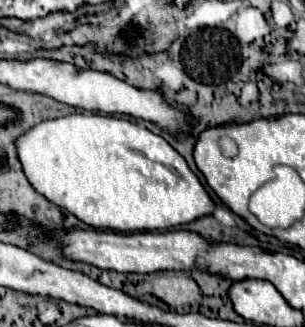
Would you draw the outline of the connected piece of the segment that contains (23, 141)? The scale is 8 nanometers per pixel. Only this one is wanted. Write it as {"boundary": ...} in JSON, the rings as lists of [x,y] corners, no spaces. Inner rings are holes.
{"boundary":[[[72,114],[36,124],[16,140],[16,154],[22,170],[36,192],[52,204],[66,208],[84,224],[96,230],[148,232],[188,224],[214,212],[214,204],[186,160],[146,126],[106,114]]]}

